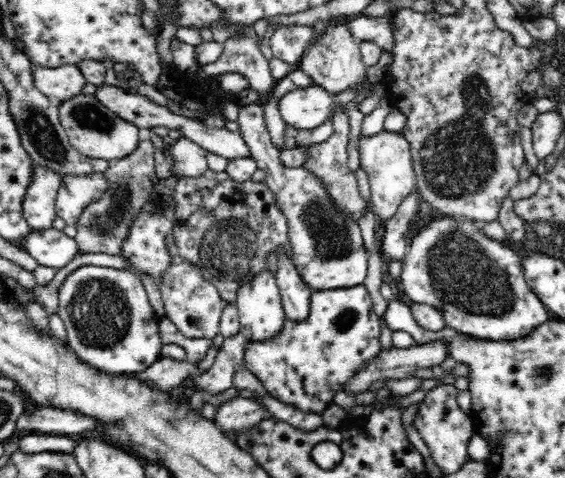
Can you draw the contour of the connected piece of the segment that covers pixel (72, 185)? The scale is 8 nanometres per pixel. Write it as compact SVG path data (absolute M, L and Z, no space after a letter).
M104 174L64 176L54 205L57 215L68 226L76 227L85 207L98 201L106 191L108 182Z

